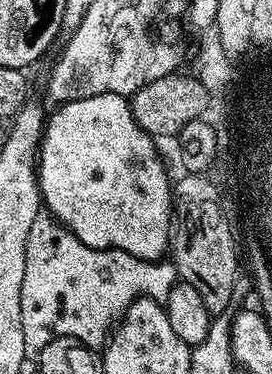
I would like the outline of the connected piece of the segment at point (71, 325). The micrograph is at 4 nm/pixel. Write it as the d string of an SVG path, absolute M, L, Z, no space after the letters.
M41 212L28 233L26 246L26 271L23 275L22 296L21 296L21 323L23 324L23 344L25 345L26 355L37 356L44 351L47 344L51 344L51 340L56 338L74 338L83 343L84 346L90 348L104 347L115 323L125 313L126 308L133 303L136 298L156 298L164 300L168 293L171 292L174 283L178 281L177 269L169 260L150 260L147 258L136 258L122 250L96 250L87 244L83 244L83 240L79 240L74 236L68 228L61 225L56 218L48 213Z

